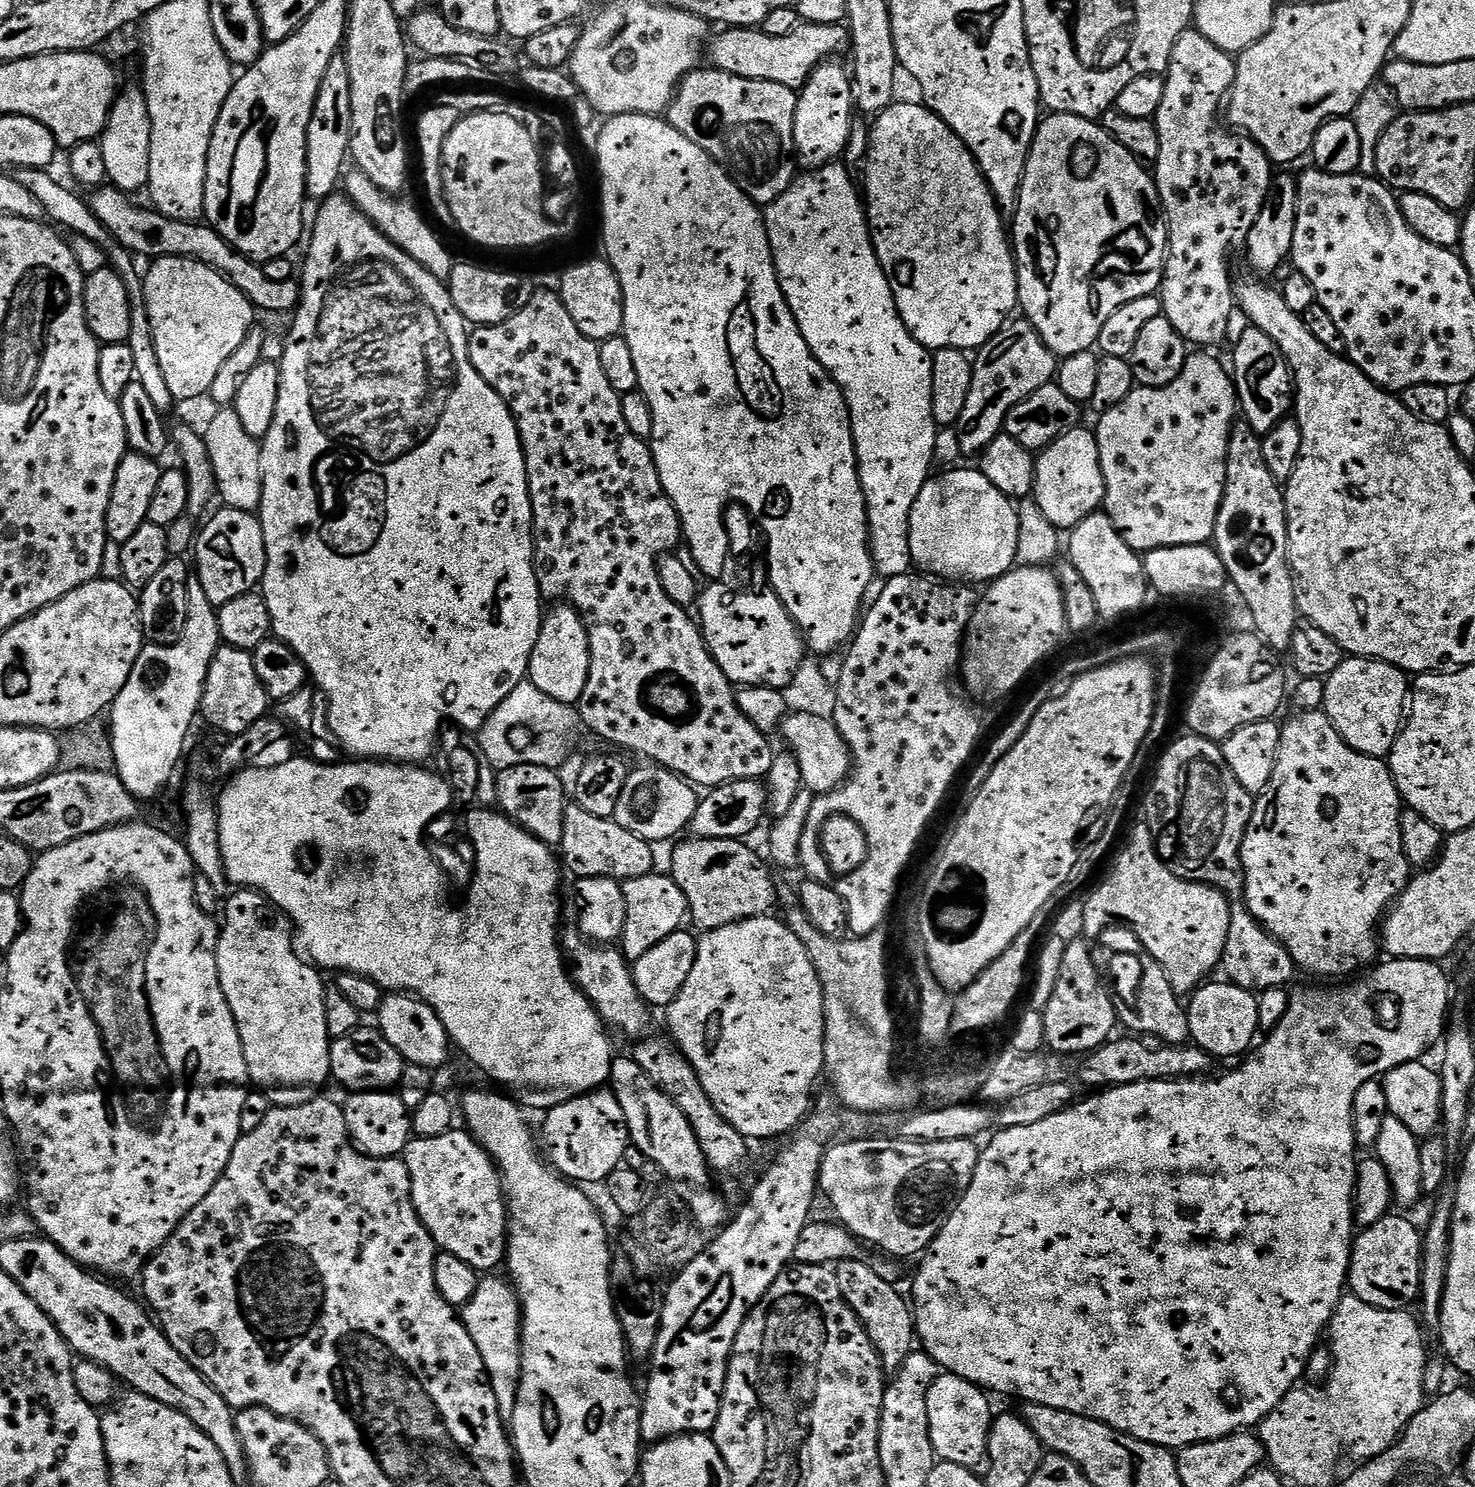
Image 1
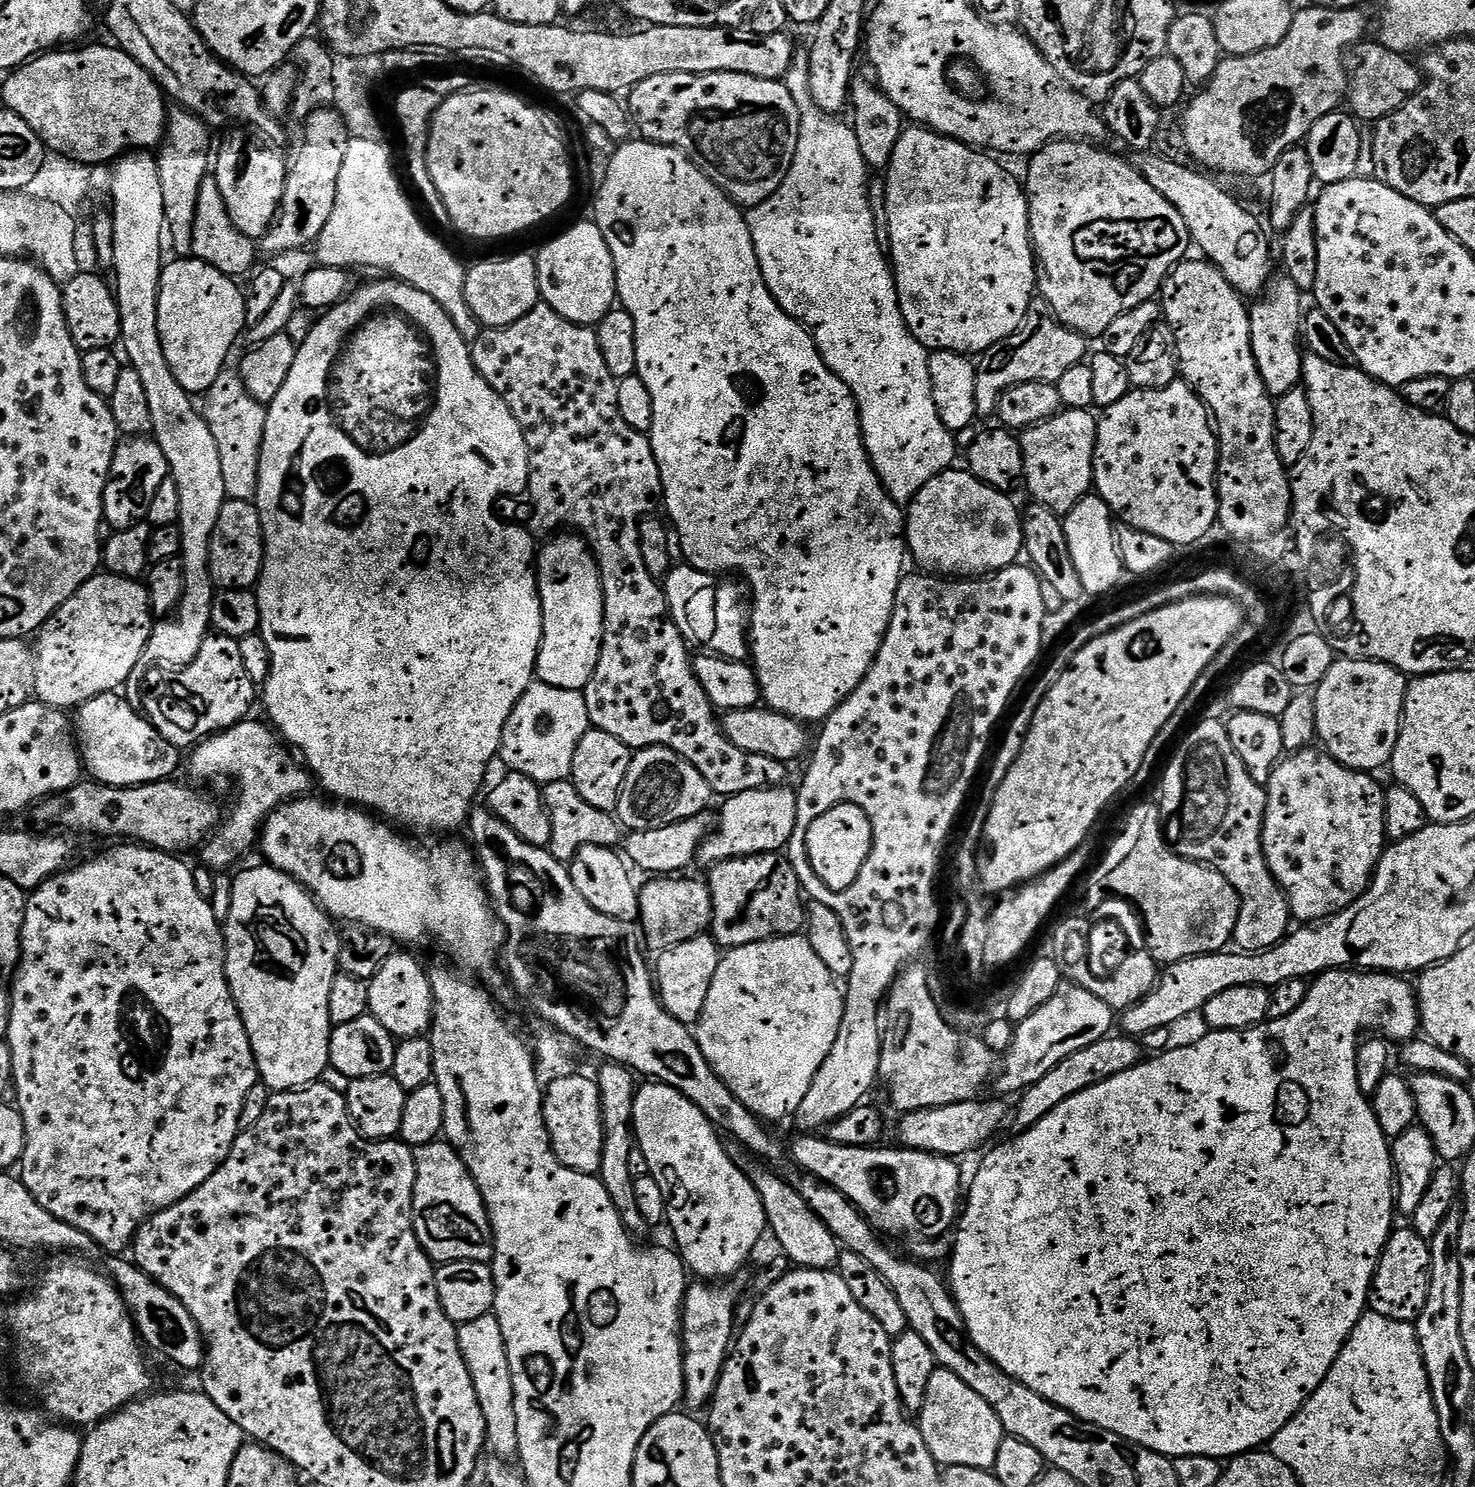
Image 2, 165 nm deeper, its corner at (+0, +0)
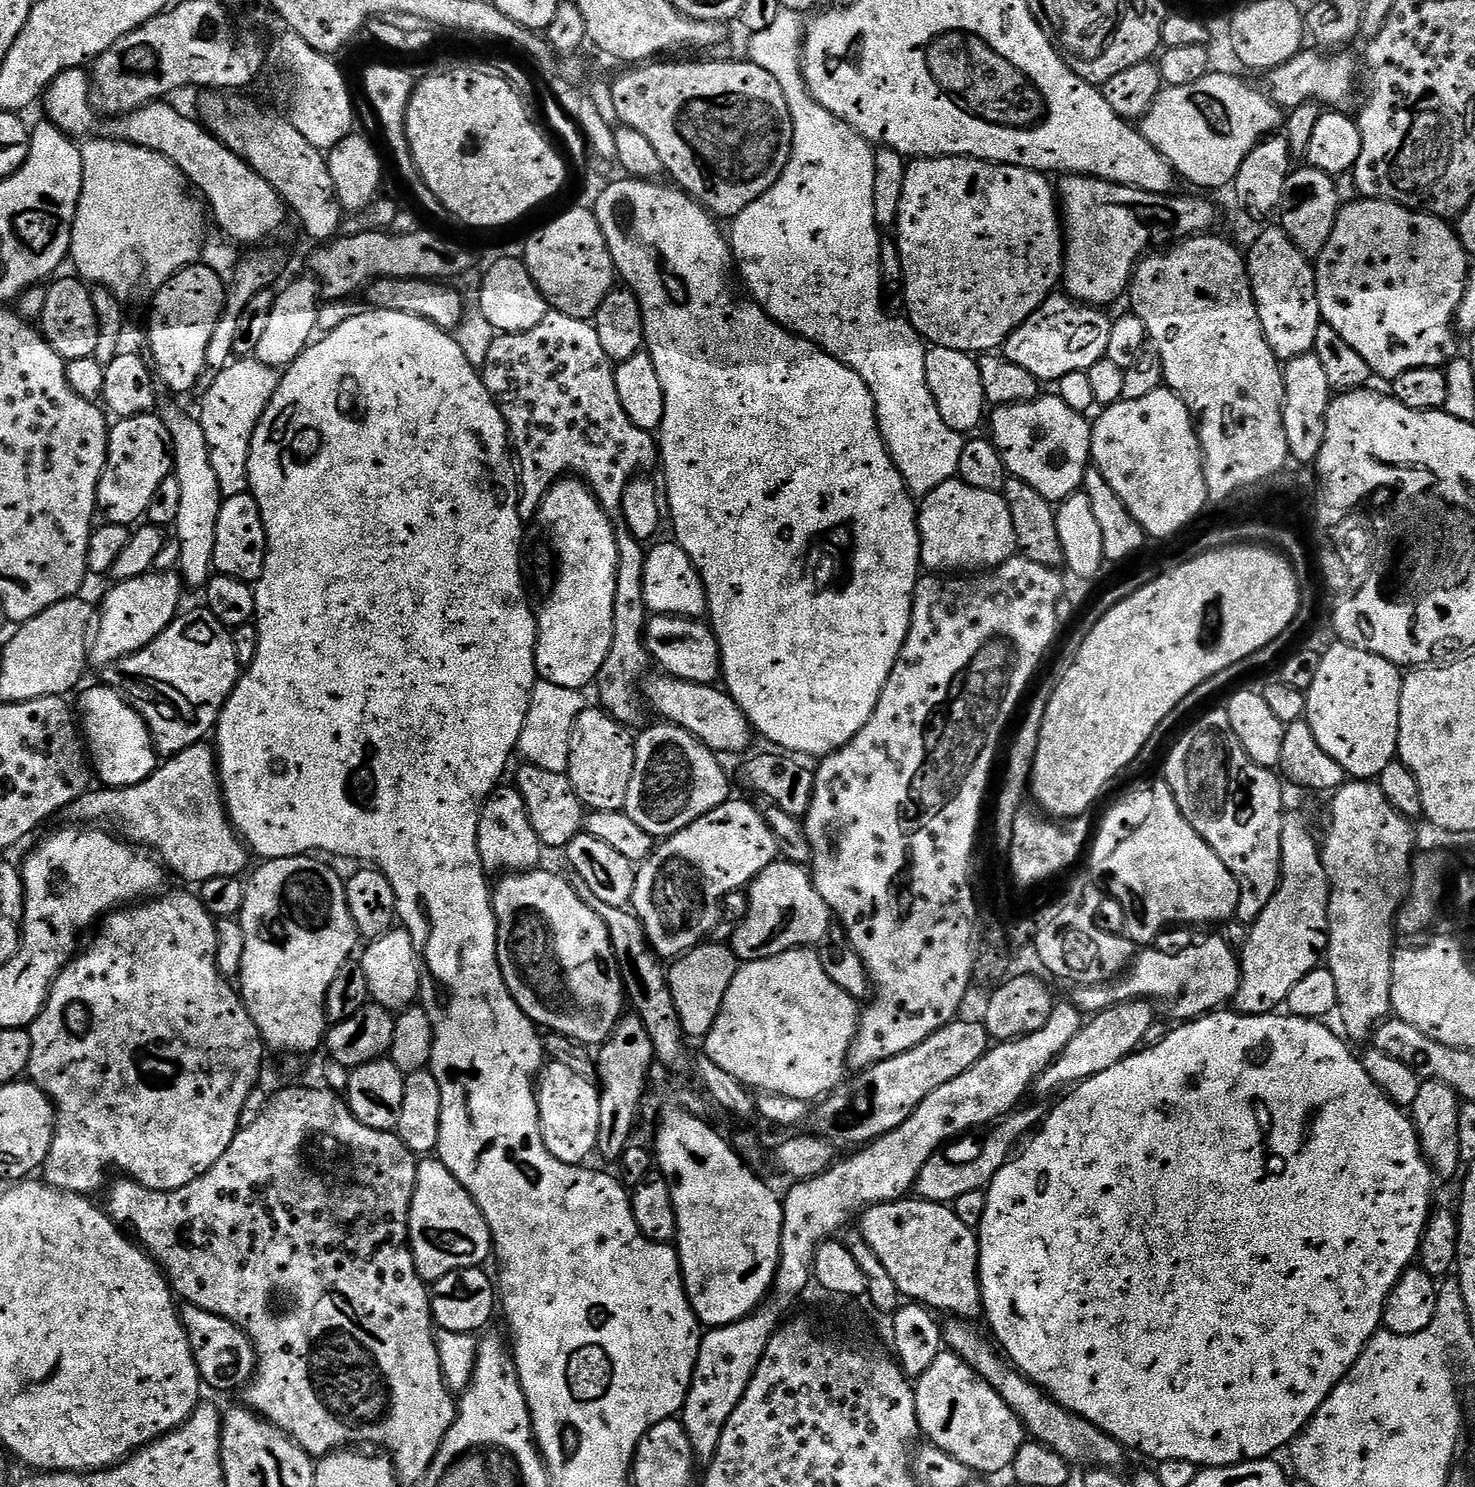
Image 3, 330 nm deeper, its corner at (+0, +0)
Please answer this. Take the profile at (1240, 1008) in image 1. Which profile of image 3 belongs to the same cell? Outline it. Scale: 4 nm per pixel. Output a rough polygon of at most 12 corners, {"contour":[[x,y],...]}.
{"contour":[[1300,812],[1244,953],[1235,1011],[1266,1016],[1328,951],[1328,872]]}

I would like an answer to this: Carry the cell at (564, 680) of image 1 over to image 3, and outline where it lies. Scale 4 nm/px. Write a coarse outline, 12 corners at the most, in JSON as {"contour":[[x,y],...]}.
{"contour":[[579,478],[531,521],[536,674],[584,690],[610,654],[618,542]]}

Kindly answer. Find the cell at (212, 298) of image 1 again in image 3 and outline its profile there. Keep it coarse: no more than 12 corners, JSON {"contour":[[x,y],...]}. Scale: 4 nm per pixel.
{"contour":[[203,262],[155,293],[150,360],[199,385],[226,285]]}

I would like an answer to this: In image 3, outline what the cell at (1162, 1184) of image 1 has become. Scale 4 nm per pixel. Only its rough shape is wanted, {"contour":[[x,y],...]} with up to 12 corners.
{"contour":[[1209,1012],[988,1181],[983,1319],[1152,1462],[1287,1449],[1434,1208]]}

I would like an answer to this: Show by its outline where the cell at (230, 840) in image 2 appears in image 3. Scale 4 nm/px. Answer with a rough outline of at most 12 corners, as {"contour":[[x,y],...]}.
{"contour":[[211,743],[145,781],[89,790],[69,821],[112,826],[193,886],[240,876]]}

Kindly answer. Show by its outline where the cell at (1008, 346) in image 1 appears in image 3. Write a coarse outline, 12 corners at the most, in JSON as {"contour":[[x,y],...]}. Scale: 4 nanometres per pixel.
{"contour":[[1053,294],[1008,336],[1041,382],[1105,359],[1113,317]]}

